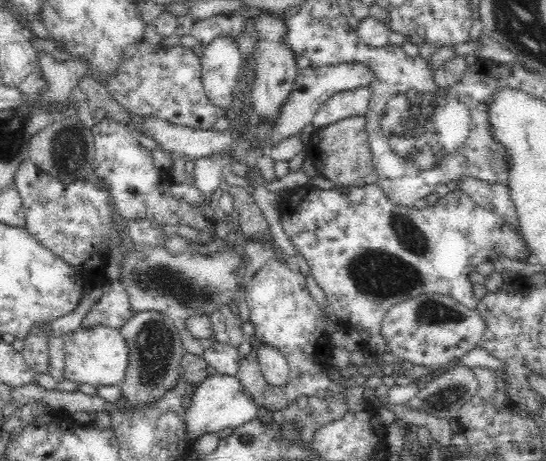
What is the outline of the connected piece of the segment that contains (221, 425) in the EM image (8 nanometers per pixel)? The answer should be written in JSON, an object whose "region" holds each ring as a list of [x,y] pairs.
{"region":[[[216,374],[204,379],[197,385],[196,393],[191,397],[192,402],[186,413],[187,435],[190,436],[190,443],[200,435],[223,431],[224,429],[235,429],[257,419],[259,411],[252,396],[244,392],[237,376]]]}

